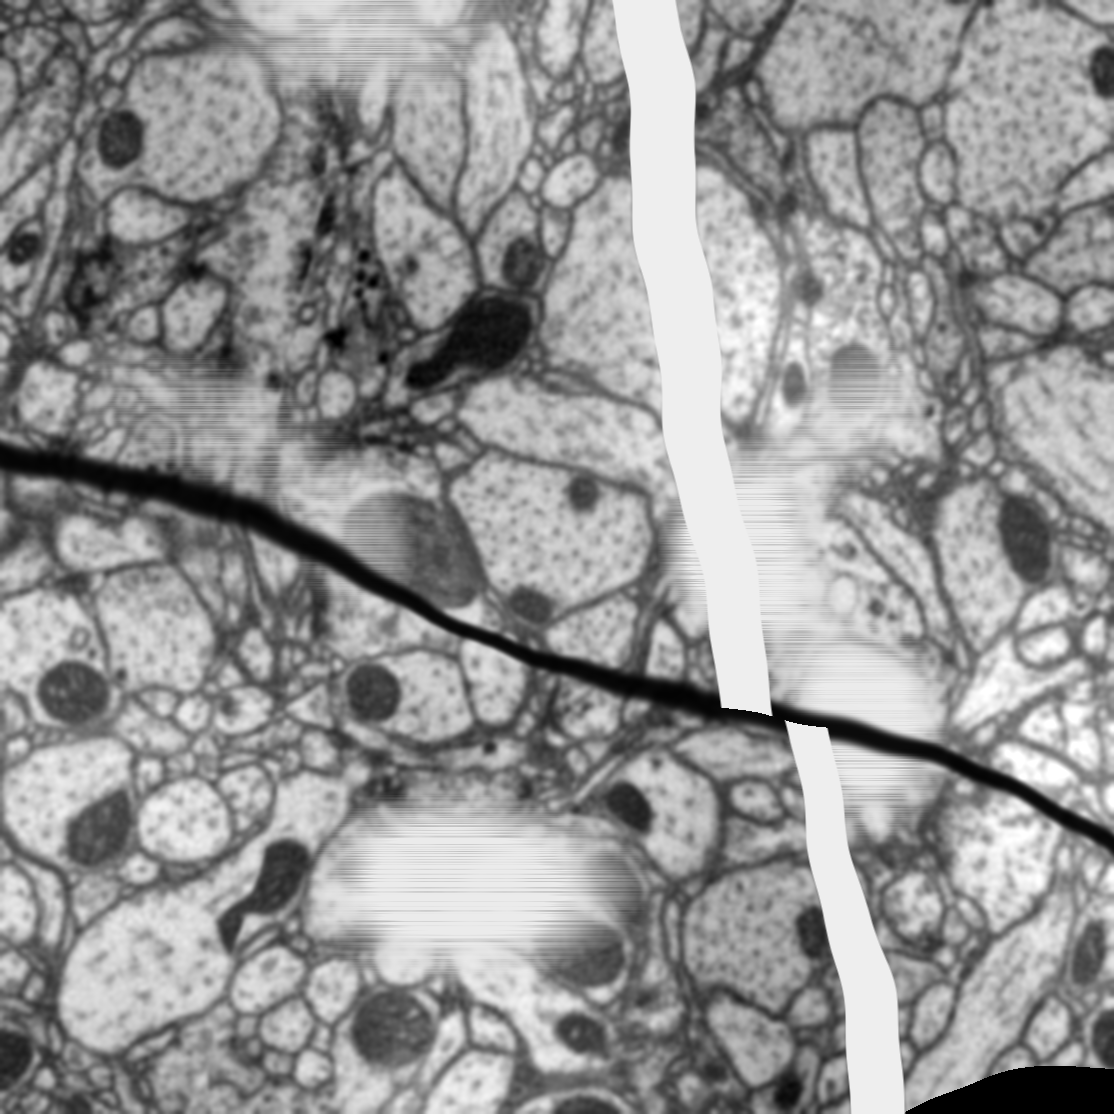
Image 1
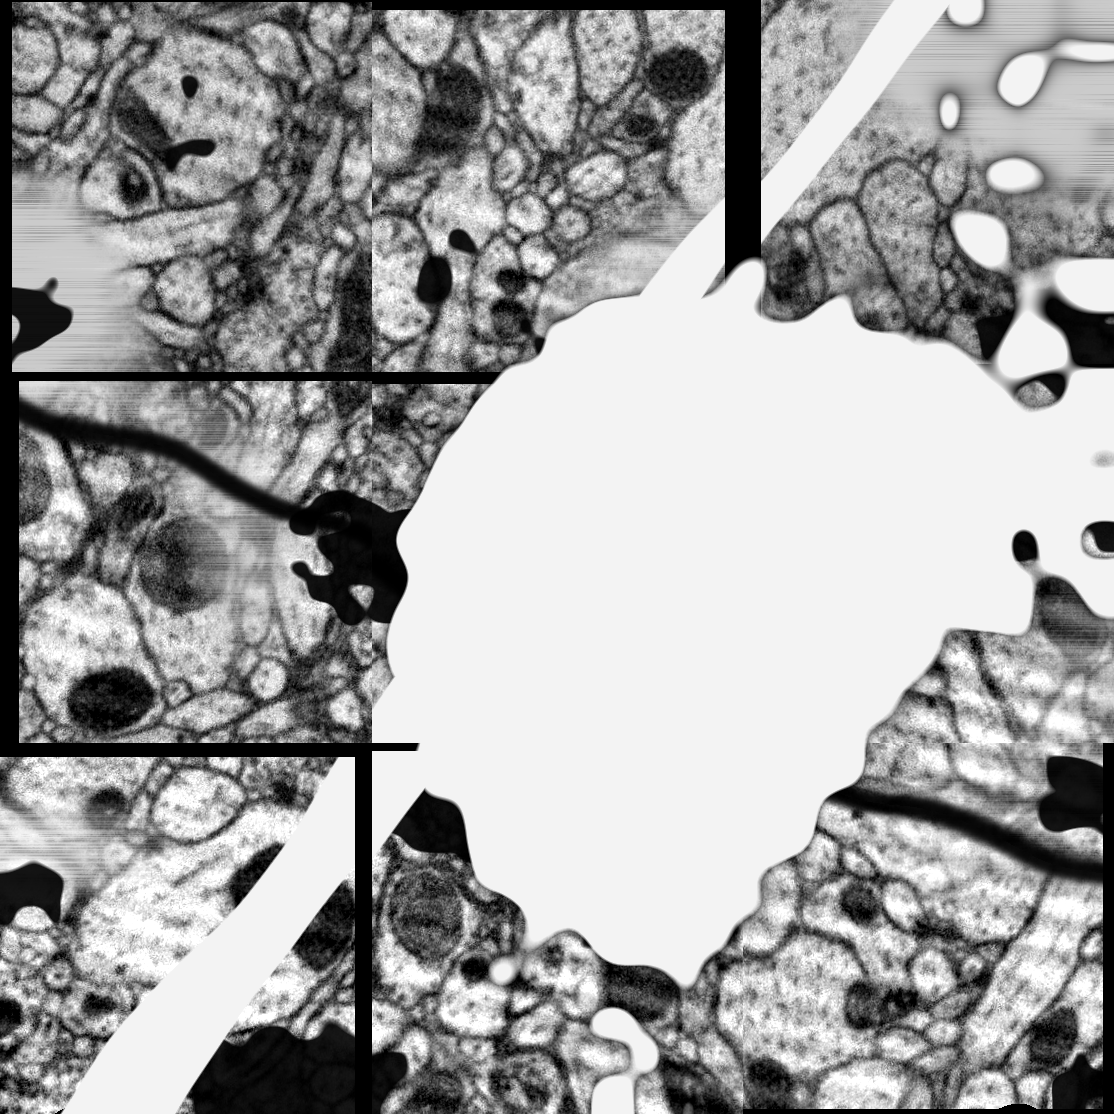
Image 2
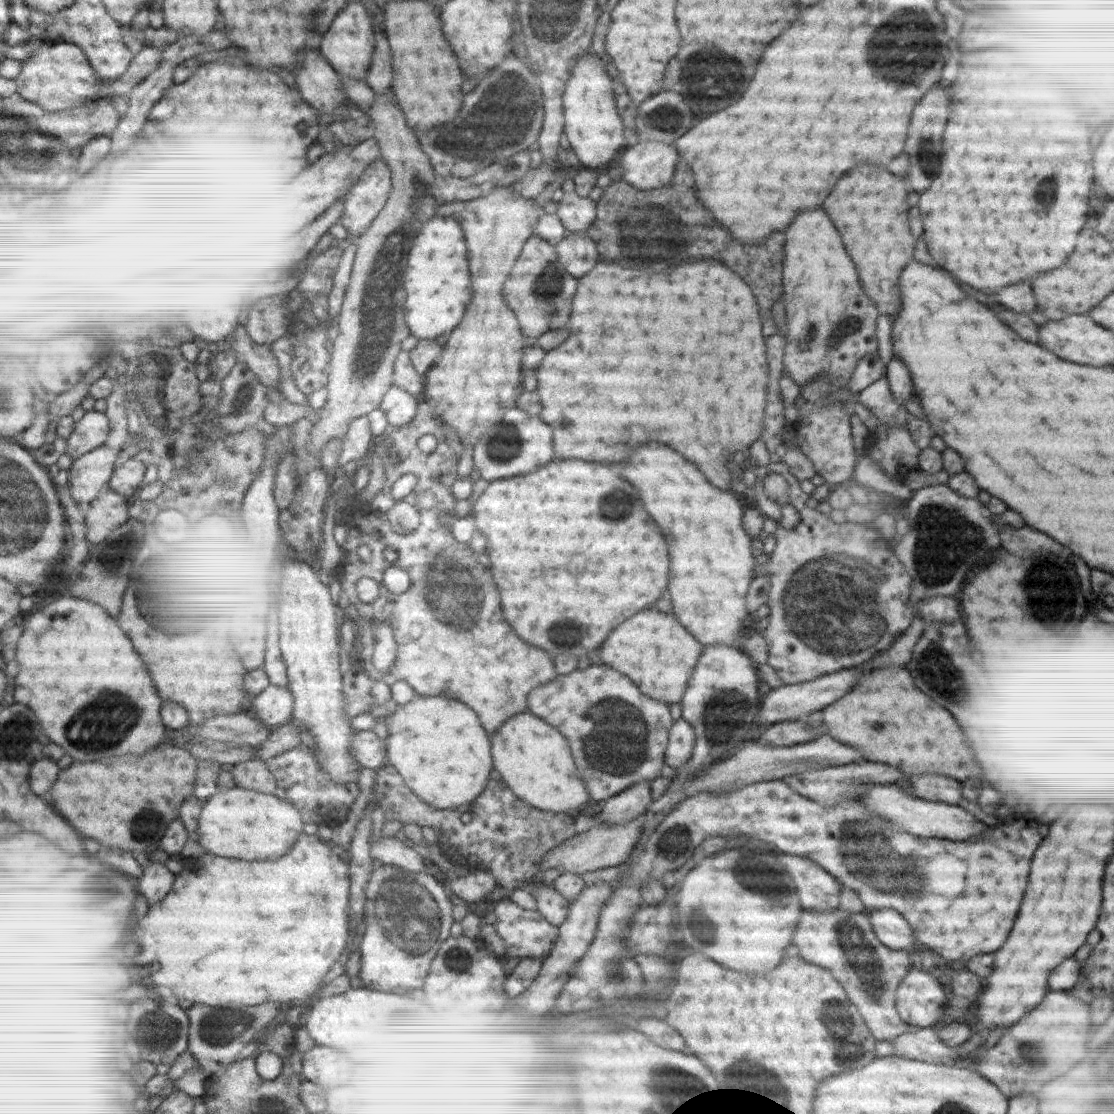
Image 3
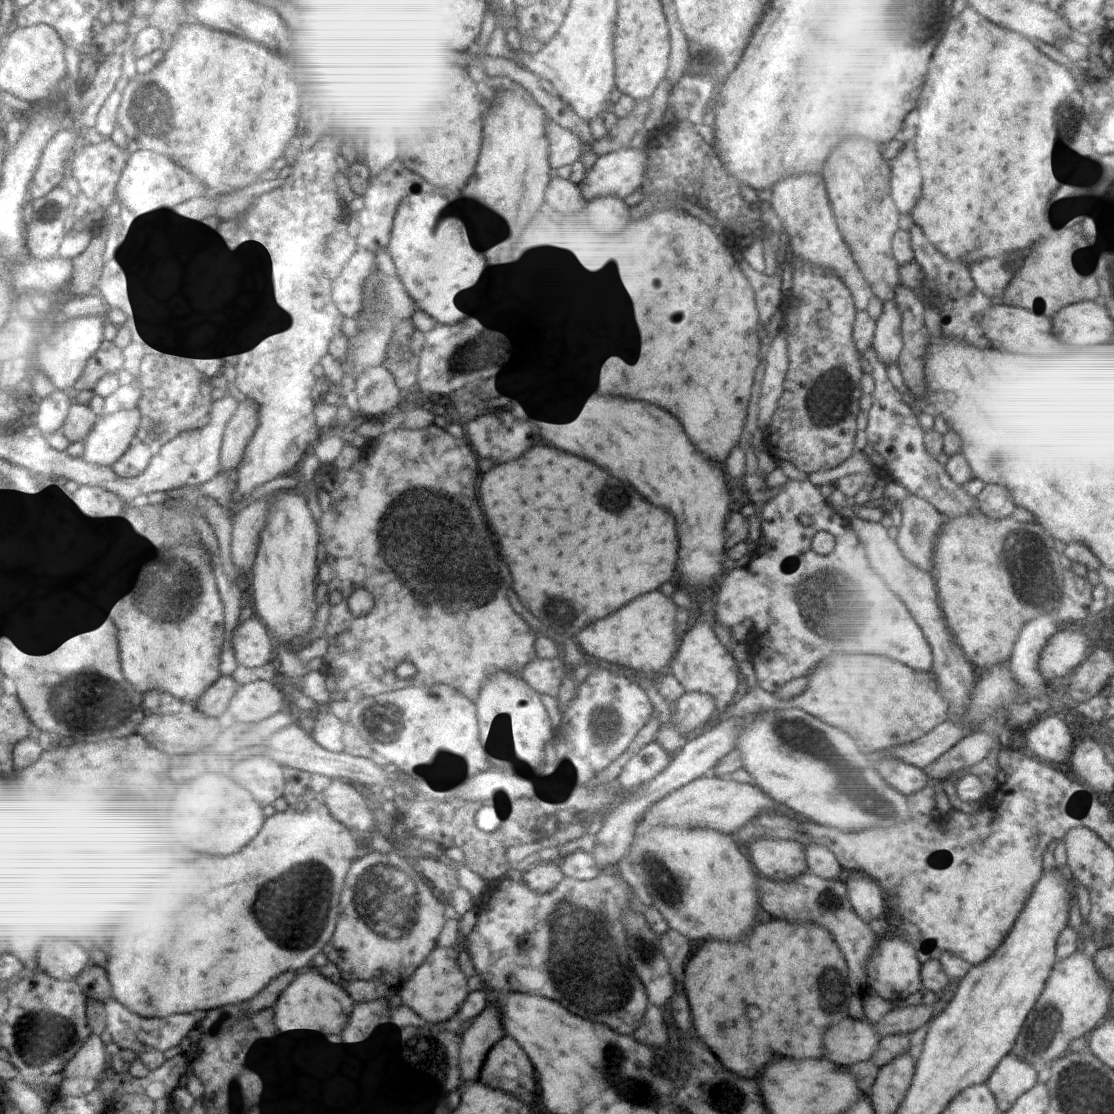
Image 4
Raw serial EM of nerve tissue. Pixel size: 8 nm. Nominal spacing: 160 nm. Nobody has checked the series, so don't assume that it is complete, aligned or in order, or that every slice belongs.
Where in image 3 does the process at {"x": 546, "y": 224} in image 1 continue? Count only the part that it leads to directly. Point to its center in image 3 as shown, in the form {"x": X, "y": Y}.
{"x": 578, "y": 252}

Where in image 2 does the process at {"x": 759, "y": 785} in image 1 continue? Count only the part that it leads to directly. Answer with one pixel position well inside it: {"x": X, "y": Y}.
{"x": 818, "y": 857}

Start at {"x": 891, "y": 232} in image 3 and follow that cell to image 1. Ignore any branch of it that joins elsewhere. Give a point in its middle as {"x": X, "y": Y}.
{"x": 891, "y": 142}

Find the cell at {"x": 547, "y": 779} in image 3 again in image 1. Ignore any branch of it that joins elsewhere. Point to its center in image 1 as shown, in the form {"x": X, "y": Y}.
{"x": 499, "y": 672}

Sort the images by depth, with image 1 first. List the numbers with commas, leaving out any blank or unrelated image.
1, 4, 2, 3

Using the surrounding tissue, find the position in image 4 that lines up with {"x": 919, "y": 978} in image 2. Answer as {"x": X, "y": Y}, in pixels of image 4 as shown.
{"x": 898, "y": 986}

